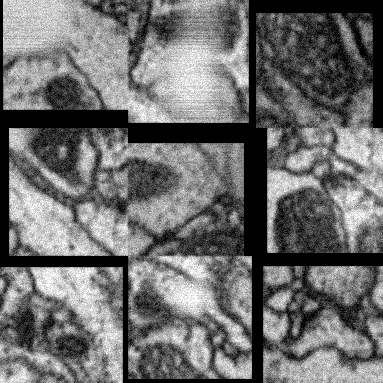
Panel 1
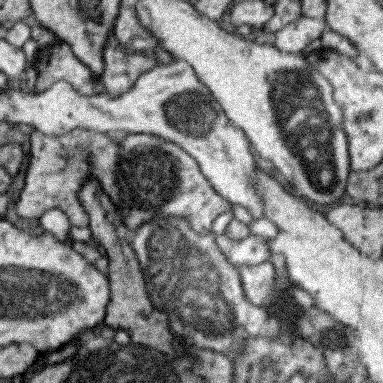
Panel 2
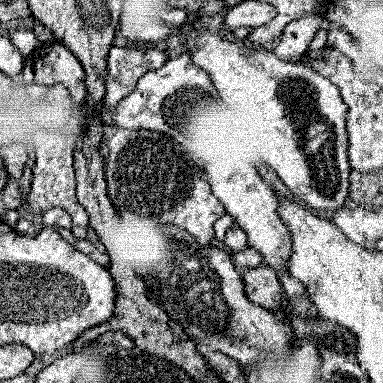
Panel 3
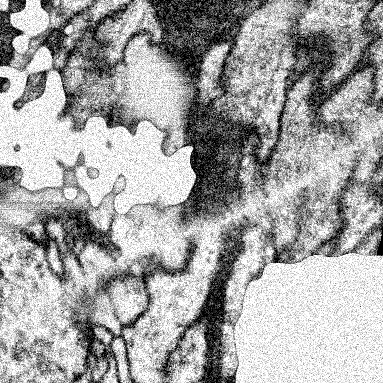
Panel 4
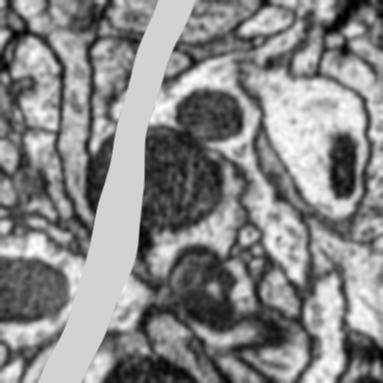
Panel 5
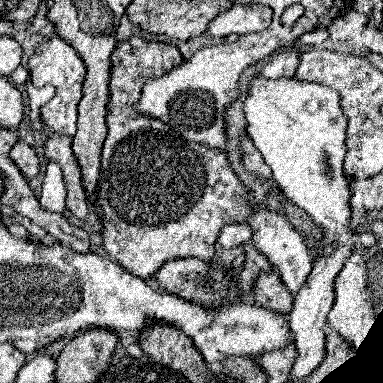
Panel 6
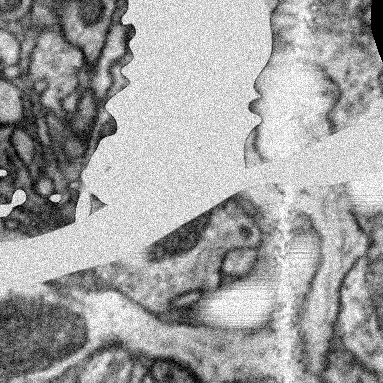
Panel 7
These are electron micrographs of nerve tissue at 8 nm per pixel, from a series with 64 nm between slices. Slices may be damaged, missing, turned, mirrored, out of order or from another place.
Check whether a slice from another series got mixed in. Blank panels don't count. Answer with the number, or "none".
4

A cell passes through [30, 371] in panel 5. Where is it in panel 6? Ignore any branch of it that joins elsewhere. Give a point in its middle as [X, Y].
[87, 356]

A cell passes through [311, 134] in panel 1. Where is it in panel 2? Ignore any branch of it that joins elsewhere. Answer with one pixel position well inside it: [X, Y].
[313, 5]

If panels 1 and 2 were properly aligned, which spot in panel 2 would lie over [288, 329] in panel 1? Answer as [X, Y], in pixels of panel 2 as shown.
[26, 64]

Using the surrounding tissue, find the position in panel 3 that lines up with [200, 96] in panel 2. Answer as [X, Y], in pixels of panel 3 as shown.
[200, 96]

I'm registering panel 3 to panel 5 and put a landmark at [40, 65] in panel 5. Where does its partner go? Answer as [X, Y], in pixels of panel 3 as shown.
[64, 71]

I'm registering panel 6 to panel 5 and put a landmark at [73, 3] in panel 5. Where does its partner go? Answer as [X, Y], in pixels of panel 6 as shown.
[96, 9]

